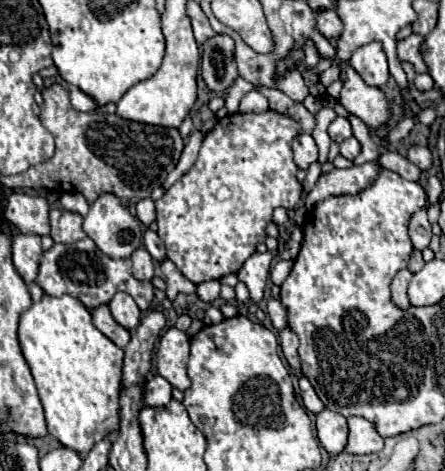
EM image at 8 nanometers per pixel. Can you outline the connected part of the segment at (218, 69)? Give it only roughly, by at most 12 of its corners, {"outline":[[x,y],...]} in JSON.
{"outline":[[227,34],[203,42],[201,76],[225,92],[237,78],[235,42]]}

